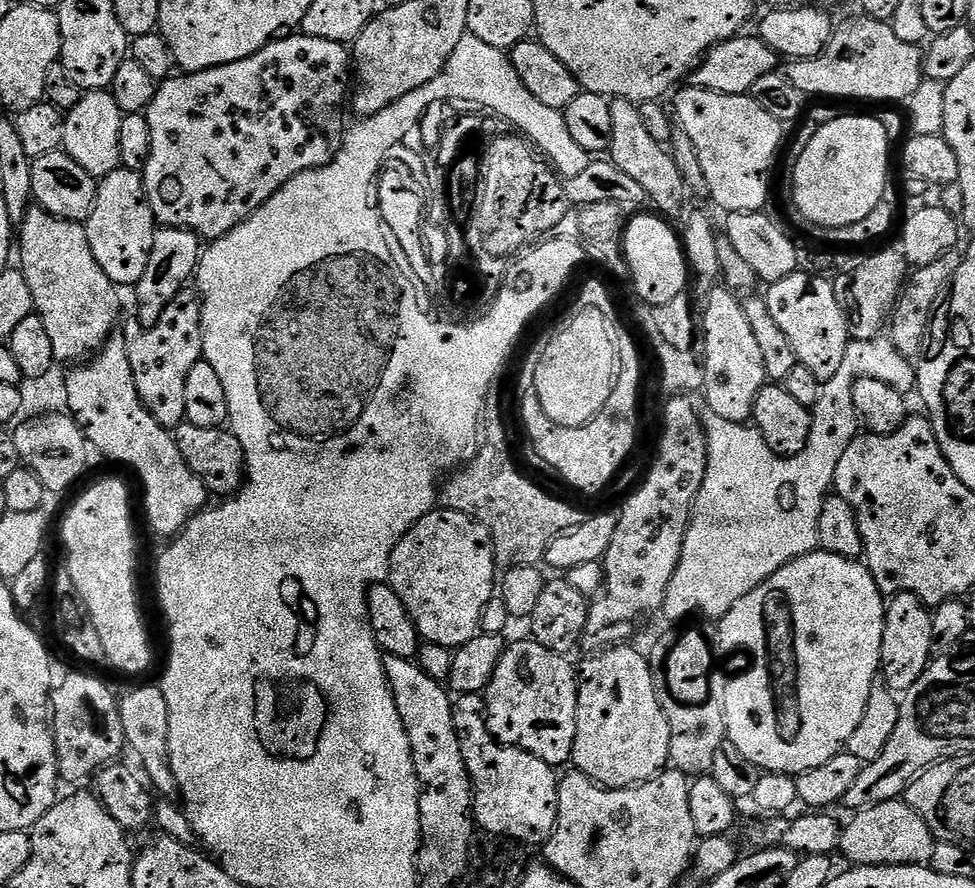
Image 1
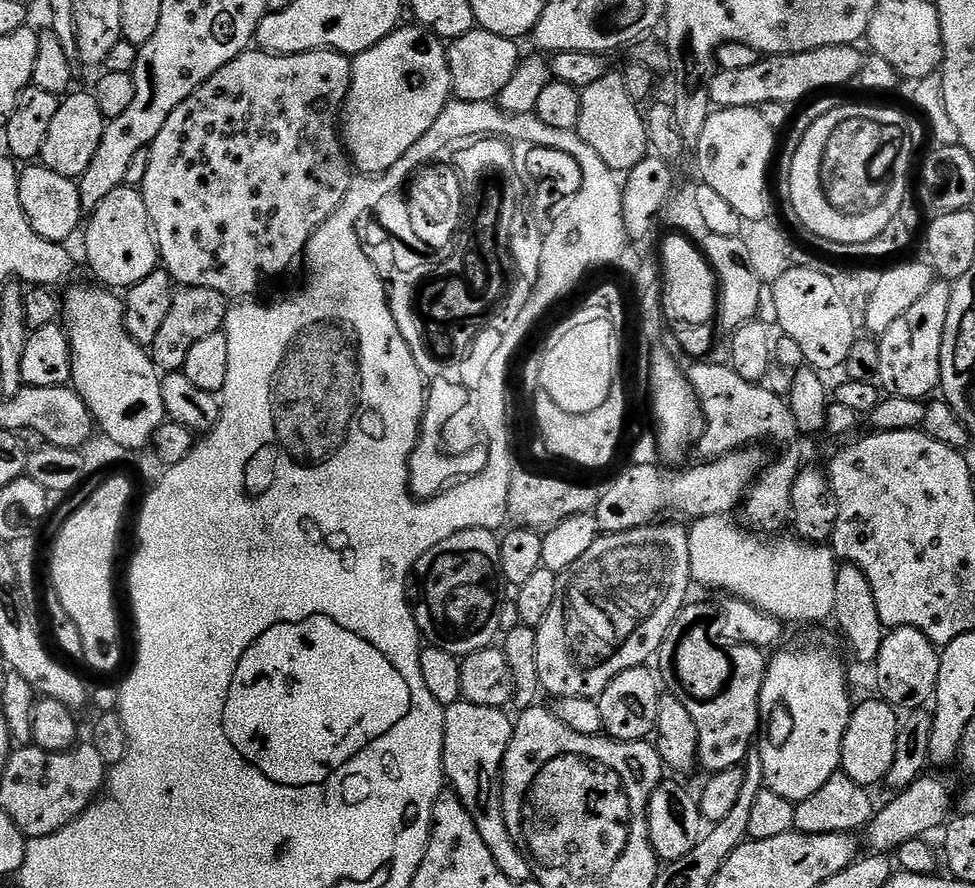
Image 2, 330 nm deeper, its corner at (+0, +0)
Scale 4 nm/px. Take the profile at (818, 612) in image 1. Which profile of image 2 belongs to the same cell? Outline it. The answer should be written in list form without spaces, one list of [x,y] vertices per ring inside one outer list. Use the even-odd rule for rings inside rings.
[[[788,648],[768,660],[760,695],[758,751],[762,758],[765,785],[782,798],[799,802],[822,790],[831,776],[841,771],[842,738],[852,717],[854,700],[848,697],[844,664],[828,648]]]

